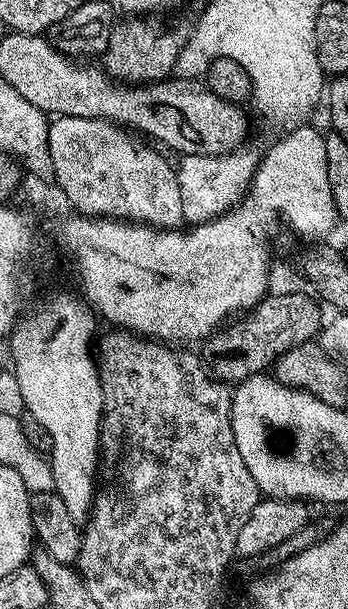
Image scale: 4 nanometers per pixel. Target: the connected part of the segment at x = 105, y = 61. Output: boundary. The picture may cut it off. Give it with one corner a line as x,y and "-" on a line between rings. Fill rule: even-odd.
133,16
130,17
128,20
129,22
121,22
118,21
116,25
114,25
113,31
111,32
111,40
107,44
107,48
105,49
104,54
100,55
99,62
100,65
103,67
106,74
109,75
111,78
117,79
118,82
122,84
148,84
151,82
163,82
166,78
170,77
174,73
174,70
177,66
177,61
179,60
179,52
183,52
183,48
185,47
185,39
187,37
187,30
186,27
181,26
173,26
168,30
167,27
164,26
161,22
153,22
157,20
150,20
148,17
145,16

